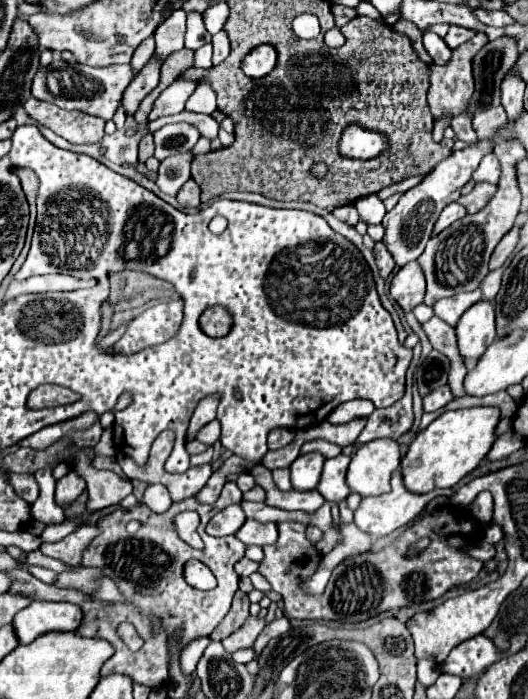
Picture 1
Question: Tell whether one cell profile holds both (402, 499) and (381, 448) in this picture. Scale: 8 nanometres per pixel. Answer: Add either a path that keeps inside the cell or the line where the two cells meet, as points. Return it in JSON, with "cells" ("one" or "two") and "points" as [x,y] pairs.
{"cells":"two","points":[[363,498],[369,496],[378,496],[382,495],[382,493],[387,493],[391,489],[392,475],[397,470],[399,470]]}

